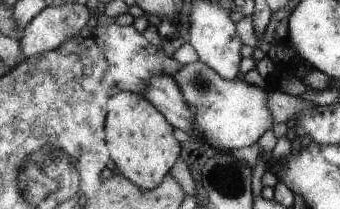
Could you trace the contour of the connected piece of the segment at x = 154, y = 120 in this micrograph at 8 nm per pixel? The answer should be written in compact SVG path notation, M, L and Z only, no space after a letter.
M118 92L111 97L108 105L108 115L105 117L105 133L108 135L105 141L105 149L109 152L110 159L114 161L115 166L122 176L129 178L134 185L140 186L142 189L156 189L158 185L162 183L162 180L168 176L170 169L172 169L172 165L176 163L176 159L178 159L178 155L180 155L180 143L178 143L178 141L174 139L174 135L172 135L172 133L174 133L173 125L170 125L169 120L164 117L146 97L142 97L142 95L138 95L137 93Z

